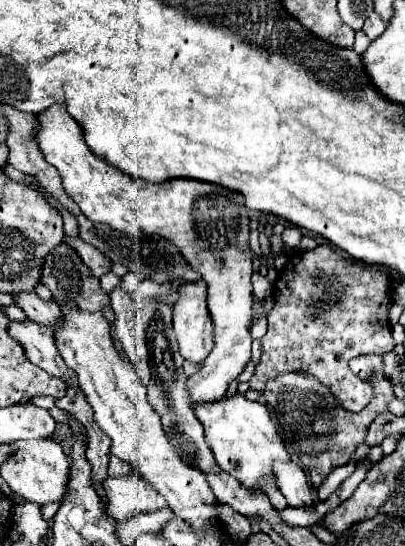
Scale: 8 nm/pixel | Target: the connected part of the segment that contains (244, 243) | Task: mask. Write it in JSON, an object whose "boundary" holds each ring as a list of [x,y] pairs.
{"boundary":[[[51,105],[45,111],[35,115],[37,131],[35,141],[63,181],[65,193],[81,207],[81,211],[95,223],[107,223],[113,229],[127,233],[155,233],[175,243],[185,261],[201,273],[201,279],[207,283],[207,309],[213,319],[213,351],[201,363],[201,369],[187,379],[187,393],[193,405],[199,403],[215,403],[225,397],[229,383],[245,369],[251,359],[251,321],[253,321],[253,291],[251,291],[251,249],[249,249],[249,211],[243,203],[243,195],[223,189],[213,183],[203,183],[195,179],[167,179],[161,183],[147,183],[141,179],[131,179],[131,175],[121,173],[119,169],[103,163],[83,139],[83,131],[71,115],[67,115],[65,105]]]}

